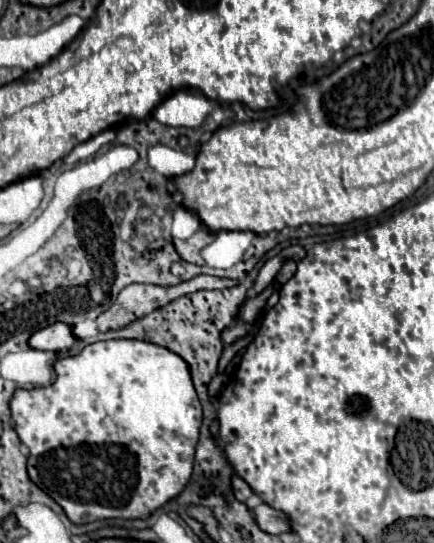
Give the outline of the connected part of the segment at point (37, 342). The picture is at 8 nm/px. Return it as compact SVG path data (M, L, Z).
M57 322L43 330L37 330L29 338L29 346L35 350L51 350L51 352L65 352L77 344L75 334L71 332L69 324Z

